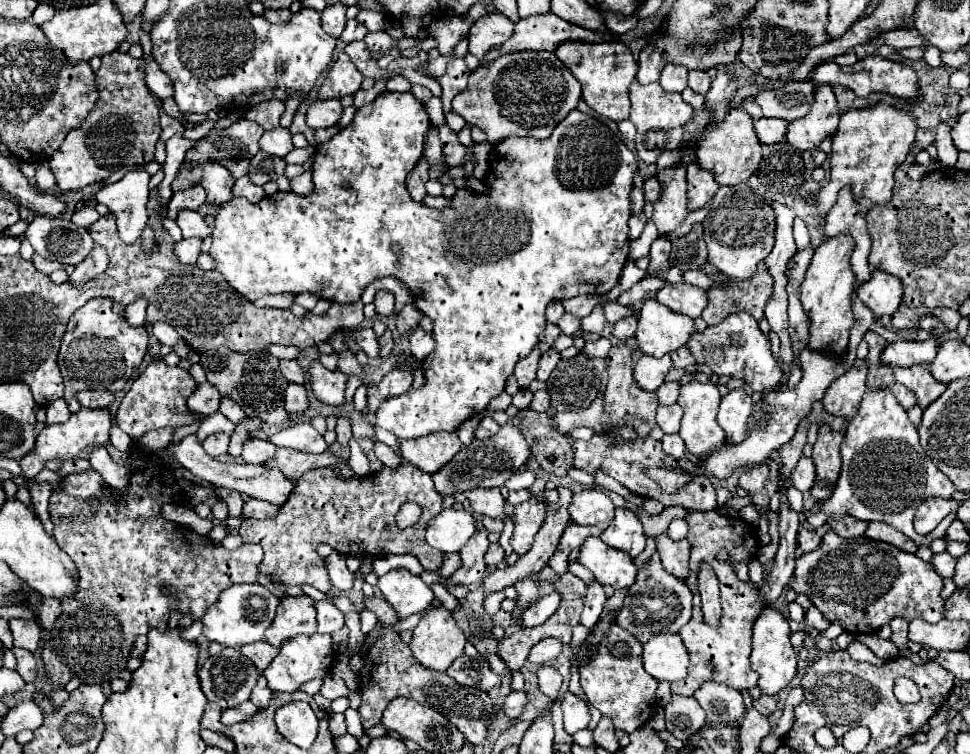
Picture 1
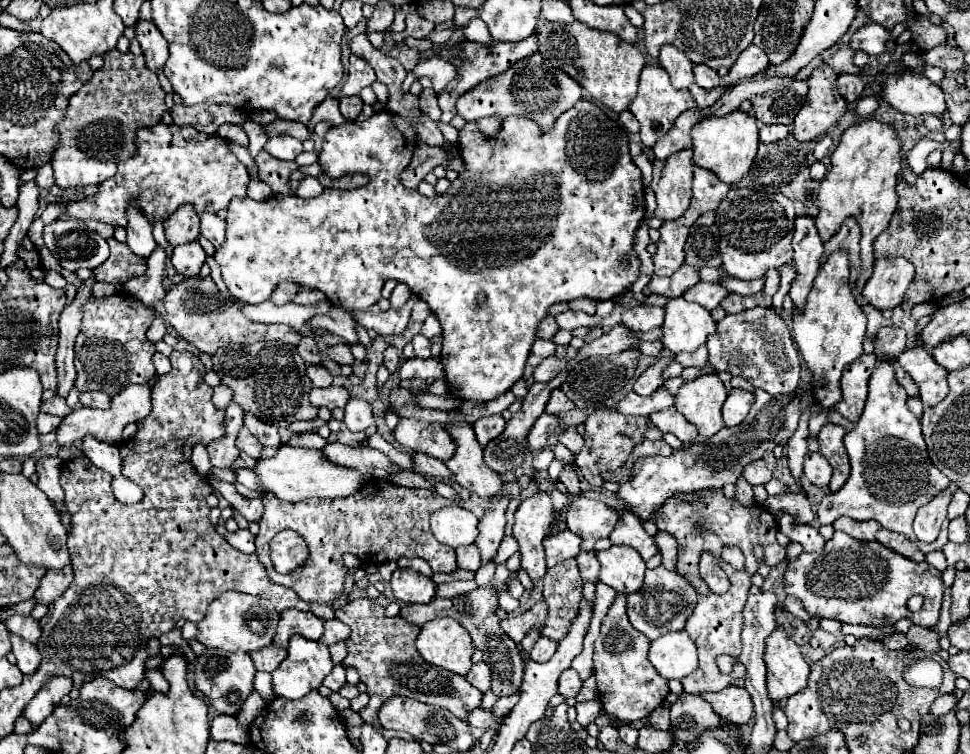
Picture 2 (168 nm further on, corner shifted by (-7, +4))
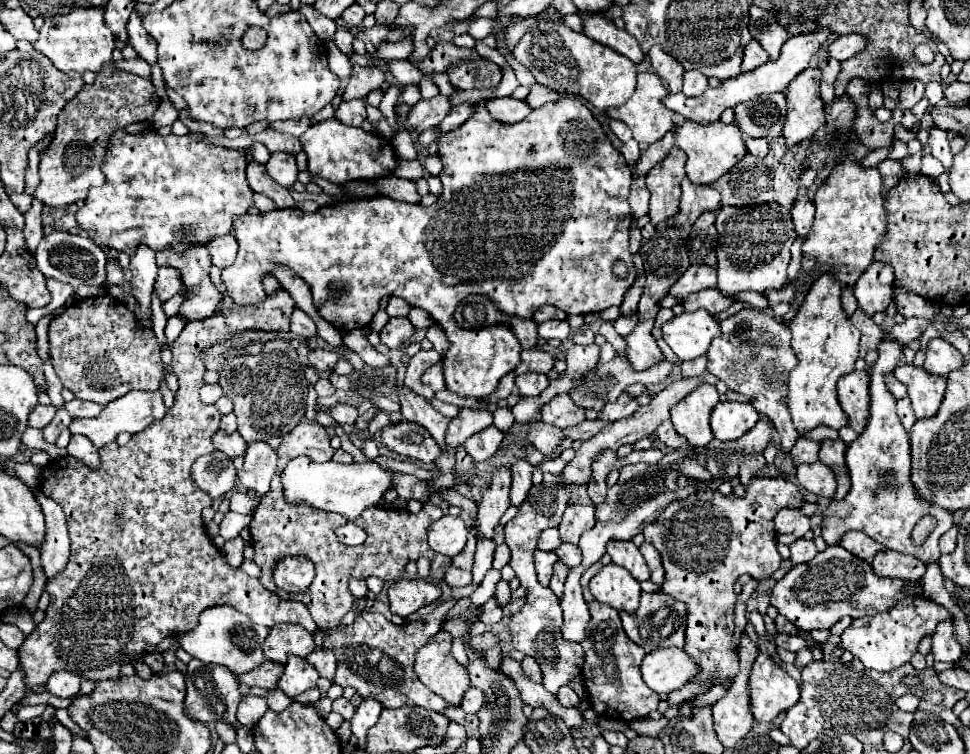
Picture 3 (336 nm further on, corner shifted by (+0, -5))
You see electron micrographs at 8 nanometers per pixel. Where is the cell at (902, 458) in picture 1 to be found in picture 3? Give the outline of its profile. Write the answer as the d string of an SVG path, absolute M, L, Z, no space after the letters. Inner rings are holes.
M883 340L877 348L879 358L871 366L871 382L869 382L869 420L859 434L857 440L853 440L847 446L845 462L851 476L851 490L847 496L839 502L831 502L821 520L821 536L825 542L839 544L839 538L849 530L863 530L867 536L877 540L879 544L887 546L889 550L897 550L909 556L915 556L917 560L929 564L935 562L939 552L939 538L953 526L953 514L939 506L929 504L927 500L921 500L917 488L911 482L911 442L909 434L905 432L903 424L897 418L895 412L895 396L885 386L885 374L893 372L897 366L897 360L903 352L901 346L895 346L891 340ZM931 514L937 518L937 527L929 534L923 546L915 548L911 544L911 530L917 522L917 518Z

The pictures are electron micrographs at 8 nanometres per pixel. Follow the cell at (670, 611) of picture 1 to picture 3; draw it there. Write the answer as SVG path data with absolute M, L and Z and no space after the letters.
M663 590L641 592L639 608L633 614L619 612L619 616L623 622L625 634L635 644L639 644L645 652L651 652L655 648L667 648L667 646L683 648L683 644L685 644L685 606L683 606L683 602L665 594Z

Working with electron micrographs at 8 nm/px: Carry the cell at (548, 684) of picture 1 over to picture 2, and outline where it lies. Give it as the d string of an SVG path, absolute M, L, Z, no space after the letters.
M566 669L558 681L558 693L564 697L576 697L582 687L582 681L574 669Z

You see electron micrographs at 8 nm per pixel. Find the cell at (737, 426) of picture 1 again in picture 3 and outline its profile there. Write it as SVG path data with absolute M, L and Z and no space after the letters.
M719 402L711 414L711 430L717 440L735 440L755 426L759 414L745 402Z

